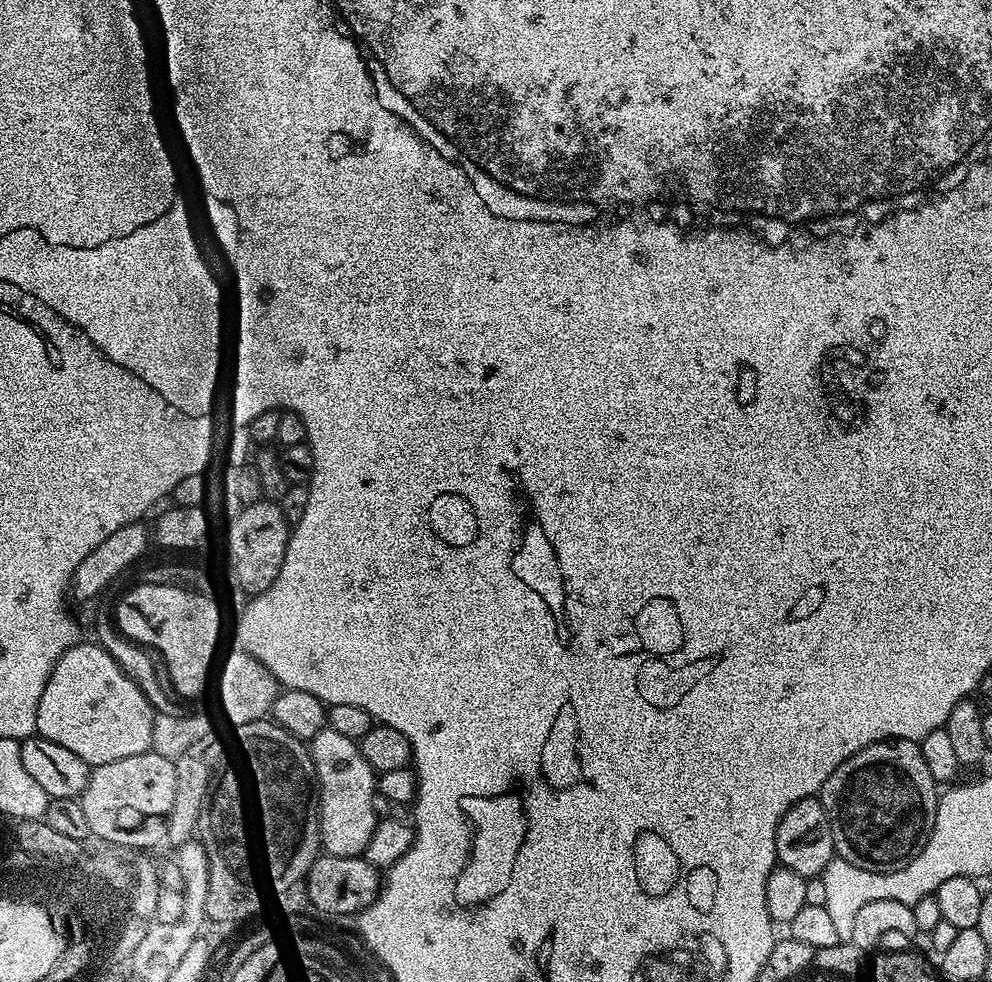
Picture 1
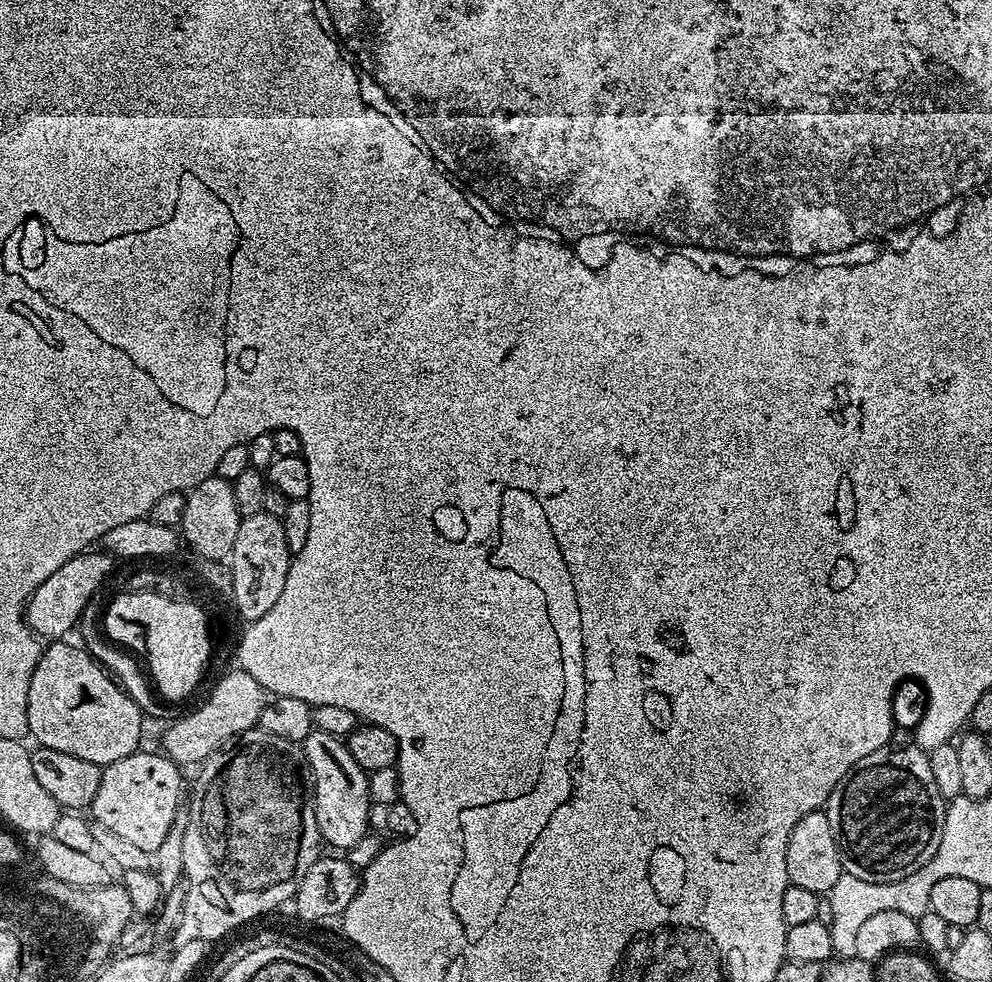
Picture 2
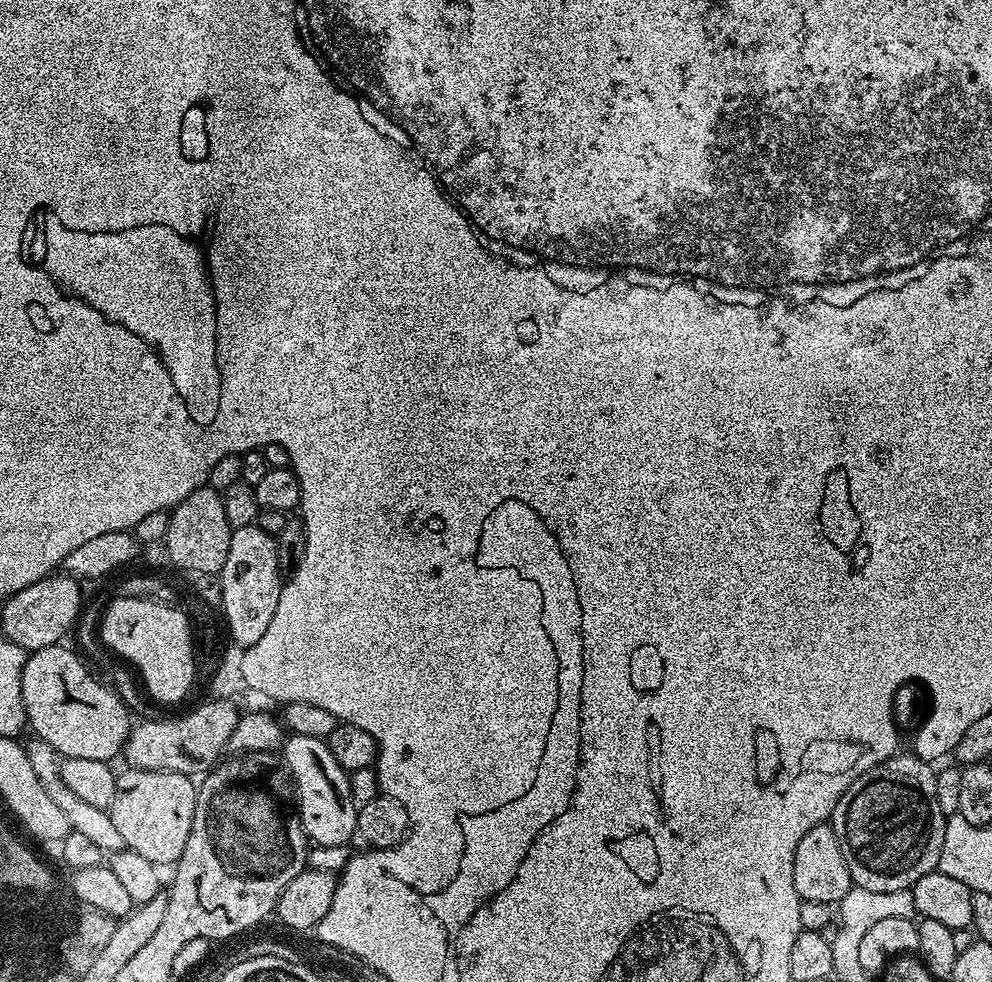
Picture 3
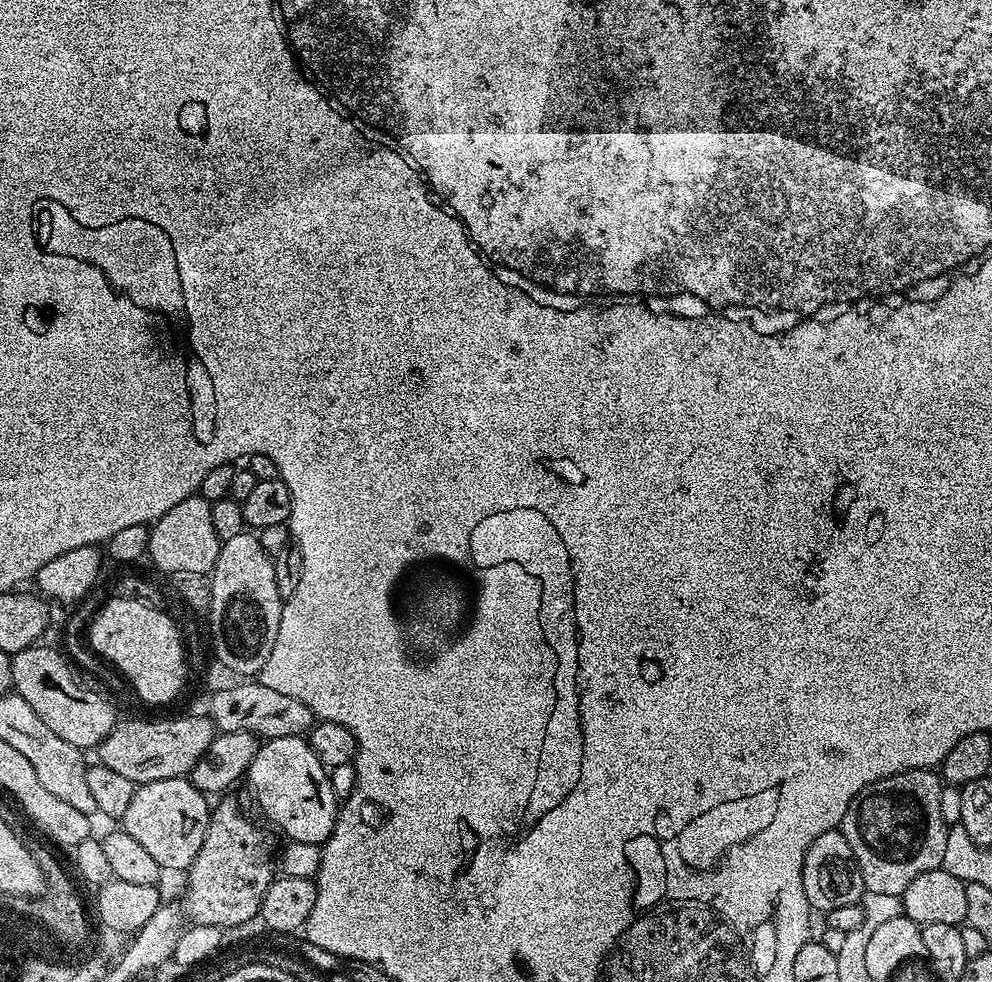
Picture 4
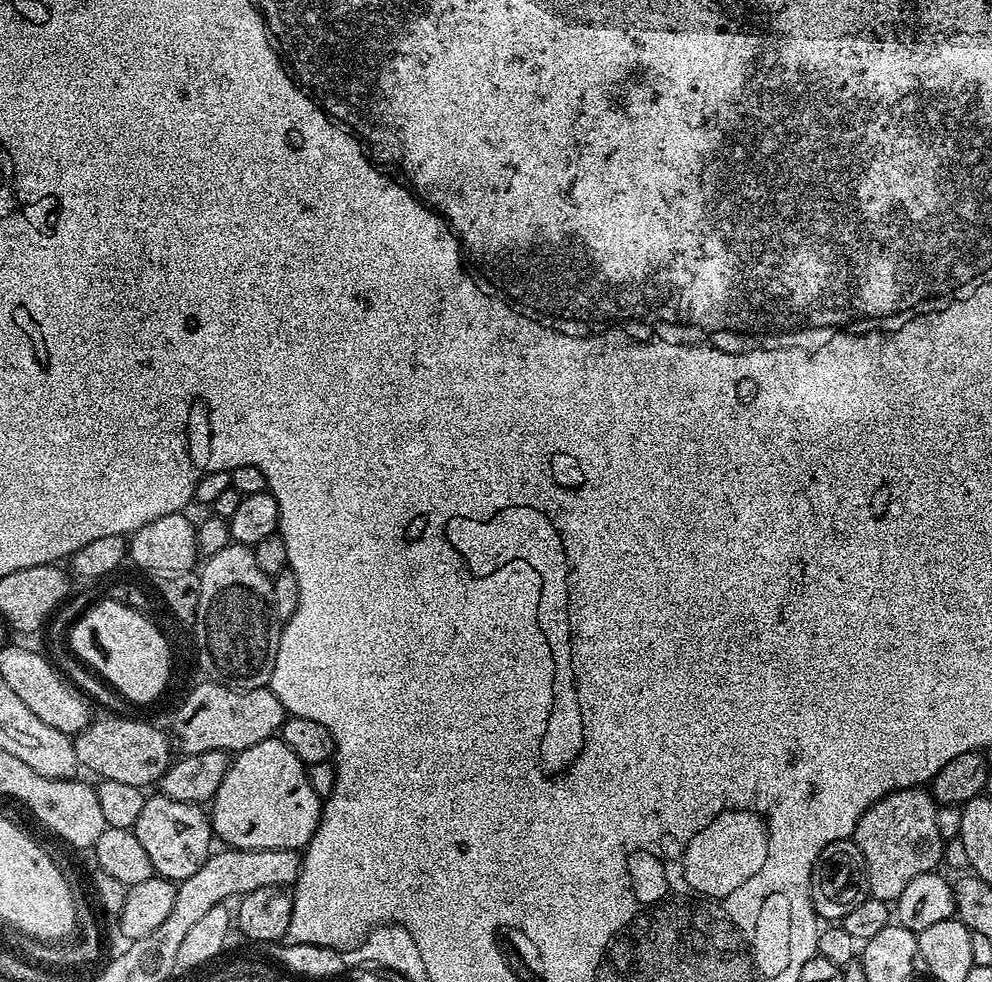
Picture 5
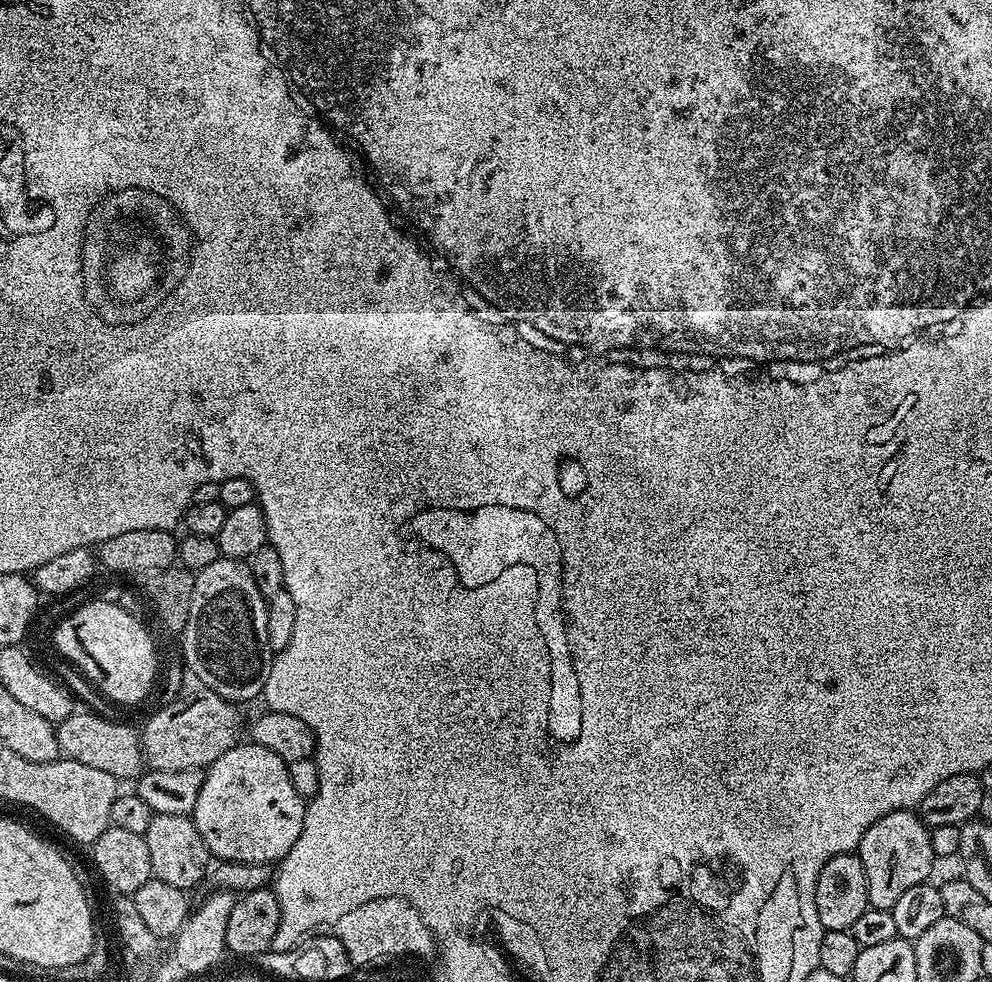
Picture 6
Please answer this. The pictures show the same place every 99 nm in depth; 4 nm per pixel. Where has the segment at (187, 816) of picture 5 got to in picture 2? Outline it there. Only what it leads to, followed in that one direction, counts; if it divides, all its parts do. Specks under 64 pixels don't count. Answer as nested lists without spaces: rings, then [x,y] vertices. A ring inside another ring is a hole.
[[[137,750],[126,758],[118,758],[118,762],[103,765],[98,792],[90,809],[91,819],[139,849],[155,853],[182,808],[180,791],[184,784],[180,781],[180,772],[181,765],[156,750]]]

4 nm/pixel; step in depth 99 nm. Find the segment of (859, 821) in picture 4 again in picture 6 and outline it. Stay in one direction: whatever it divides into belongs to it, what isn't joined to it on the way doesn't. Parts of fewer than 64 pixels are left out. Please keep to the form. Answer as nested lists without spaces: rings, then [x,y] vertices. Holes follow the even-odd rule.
[[[906,808],[875,820],[870,830],[862,834],[858,855],[866,870],[869,905],[889,910],[906,894],[906,890],[910,890],[910,886],[923,884],[931,877],[928,875],[932,872],[932,863],[938,860],[930,846],[928,825],[915,811]]]

